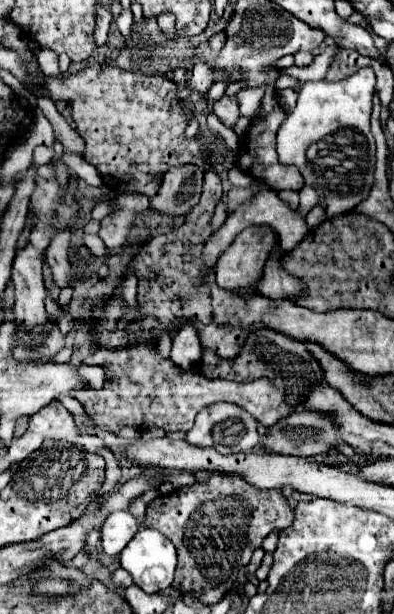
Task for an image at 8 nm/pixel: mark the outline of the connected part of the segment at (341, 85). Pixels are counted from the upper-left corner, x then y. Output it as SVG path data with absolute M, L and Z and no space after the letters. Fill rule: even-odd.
M369 65L339 81L307 81L301 85L295 109L277 131L279 161L299 167L305 185L317 189L327 217L351 211L369 197L373 187L375 139L369 127L373 93L375 73Z

